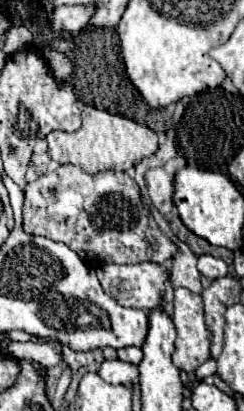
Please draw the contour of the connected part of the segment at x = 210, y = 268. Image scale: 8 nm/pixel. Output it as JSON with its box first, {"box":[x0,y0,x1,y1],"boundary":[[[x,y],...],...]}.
{"box":[197,255,227,279],"boundary":[[[201,255],[197,261],[197,269],[201,275],[209,277],[209,279],[217,279],[217,277],[225,277],[227,275],[227,265],[223,259],[213,257],[213,255]]]}

